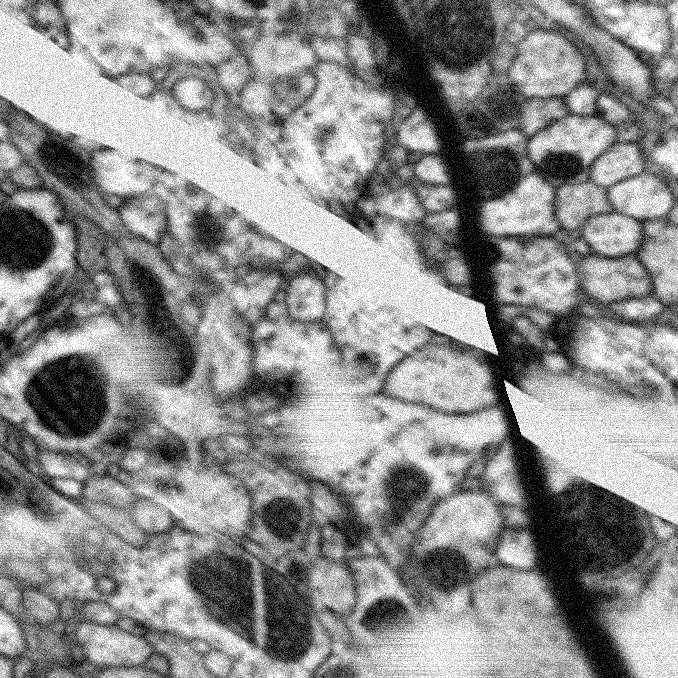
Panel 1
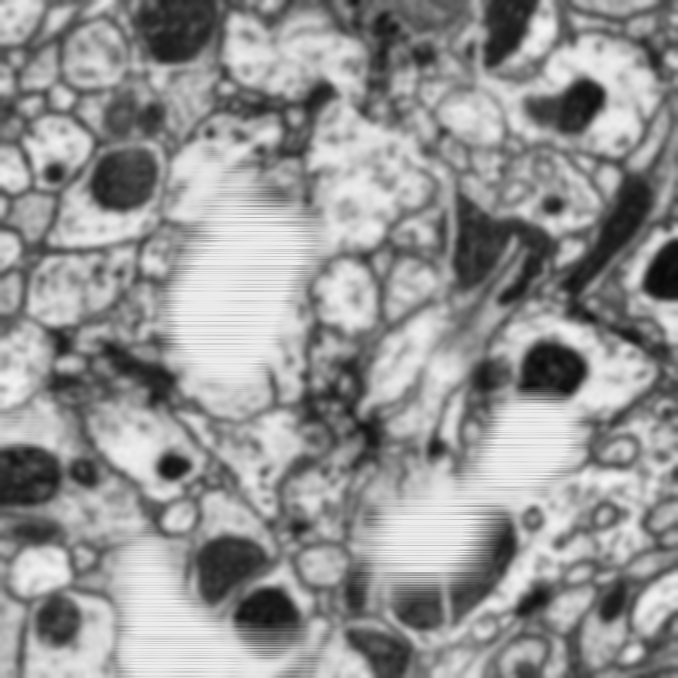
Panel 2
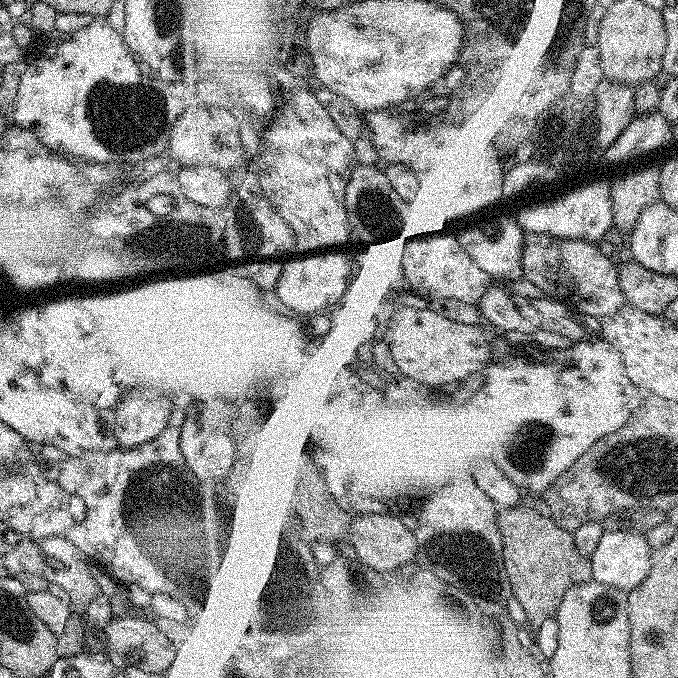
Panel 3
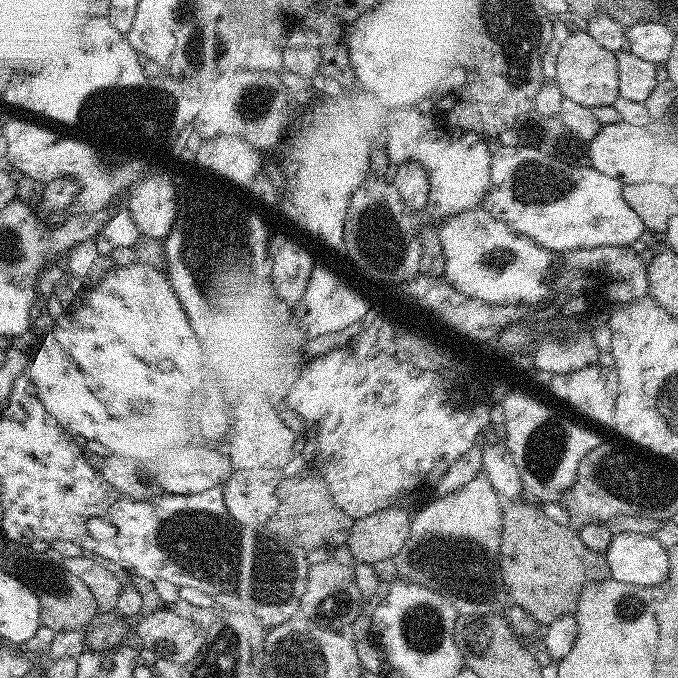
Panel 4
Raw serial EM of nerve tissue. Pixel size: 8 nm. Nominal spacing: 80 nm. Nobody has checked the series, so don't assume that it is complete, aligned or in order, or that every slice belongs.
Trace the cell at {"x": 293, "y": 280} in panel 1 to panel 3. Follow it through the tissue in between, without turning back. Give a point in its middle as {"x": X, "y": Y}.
{"x": 315, "y": 276}

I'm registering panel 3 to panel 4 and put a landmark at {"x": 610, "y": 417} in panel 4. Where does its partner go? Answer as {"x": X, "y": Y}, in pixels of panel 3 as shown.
{"x": 630, "y": 376}

